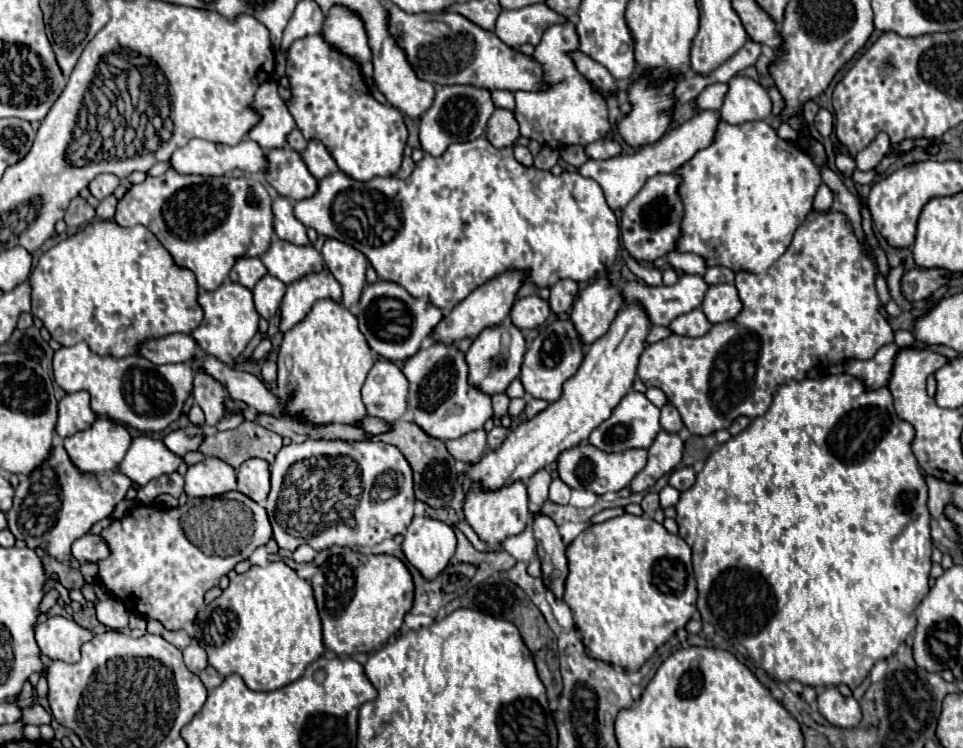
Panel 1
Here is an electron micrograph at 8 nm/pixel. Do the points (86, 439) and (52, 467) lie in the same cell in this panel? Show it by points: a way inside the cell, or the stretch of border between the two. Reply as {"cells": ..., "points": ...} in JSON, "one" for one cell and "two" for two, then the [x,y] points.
{"cells":"two","points":[[61,440],[71,462],[81,472],[97,474],[118,469]]}

